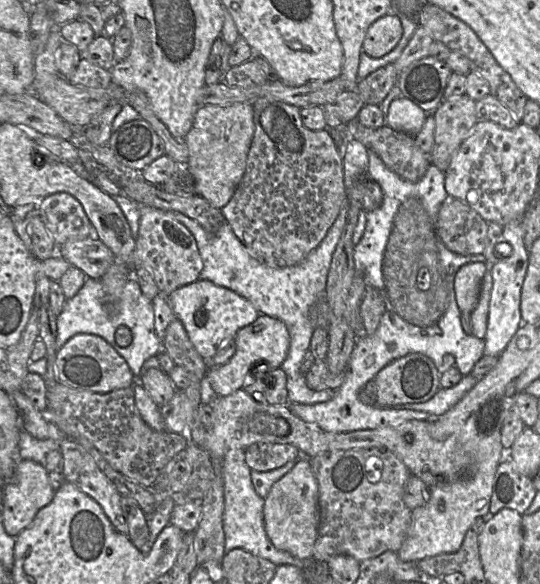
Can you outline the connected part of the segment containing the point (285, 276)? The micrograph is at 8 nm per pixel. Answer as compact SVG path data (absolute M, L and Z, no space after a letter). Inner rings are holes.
M346 198L335 222L320 244L299 264L282 268L270 267L254 258L235 235L227 220L218 232L212 234L185 214L172 212L196 240L204 264L199 280L209 280L217 286L232 290L249 300L260 314L278 318L285 323L290 335L290 347L280 367L286 374L289 403L326 402L336 394L336 390L329 388L321 391L310 389L306 384L305 375L300 371L300 366L305 352L309 349L314 330L310 320L310 309L320 296L325 295L332 256L346 225L348 210L349 199Z

